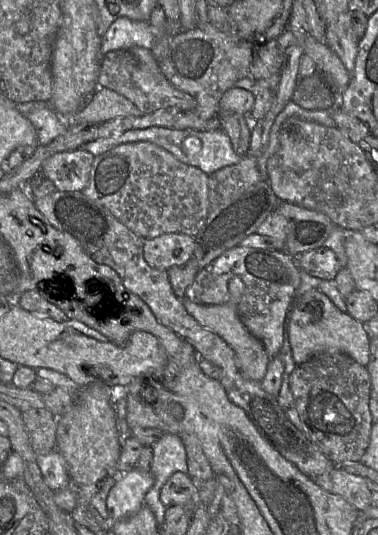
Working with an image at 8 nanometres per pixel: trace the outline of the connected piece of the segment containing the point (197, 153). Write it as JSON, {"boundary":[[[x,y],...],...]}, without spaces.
{"boundary":[[[153,126],[146,129],[128,130],[122,134],[116,134],[107,138],[98,138],[84,144],[80,148],[92,154],[93,157],[96,157],[119,144],[140,141],[153,143],[172,153],[181,162],[197,167],[208,175],[223,167],[237,164],[242,159],[242,156],[233,148],[229,136],[222,129],[208,131],[194,129],[176,130]]]}

